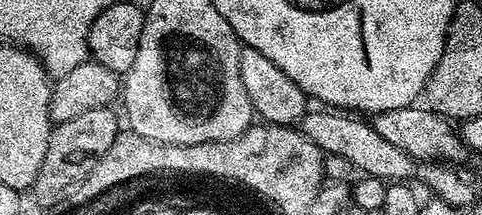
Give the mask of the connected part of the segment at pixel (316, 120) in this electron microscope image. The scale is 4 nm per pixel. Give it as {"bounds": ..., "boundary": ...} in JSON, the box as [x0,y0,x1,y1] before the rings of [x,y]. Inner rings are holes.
{"bounds":[301,109,417,181],"boundary":[[[319,109],[323,111],[308,110],[301,120],[301,130],[313,145],[323,150],[324,156],[336,155],[345,157],[355,166],[356,172],[363,175],[372,175],[384,181],[407,181],[417,166],[416,160],[409,153],[397,149],[373,129],[366,118],[356,117],[351,113],[344,113],[339,109]]]}

